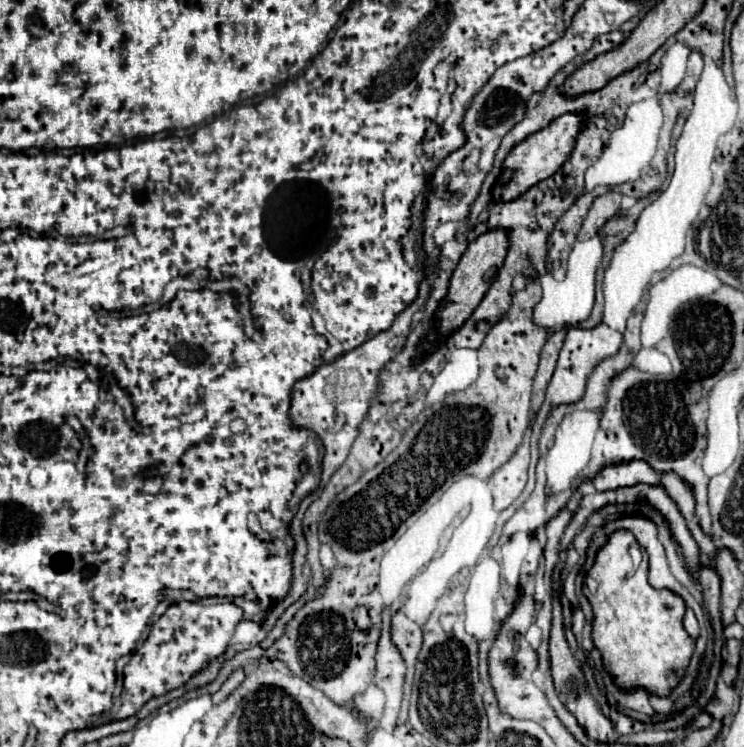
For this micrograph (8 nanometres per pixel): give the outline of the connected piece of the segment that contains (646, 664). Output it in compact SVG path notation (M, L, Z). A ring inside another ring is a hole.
M629 531L613 533L609 543L597 553L593 571L589 571L589 579L595 579L597 583L597 589L587 591L595 613L593 643L603 655L605 671L613 677L619 689L633 691L641 687L651 695L667 697L681 683L695 651L695 641L683 629L683 599L673 591L659 591L649 585L645 559L633 575L623 571L623 567L619 569L619 563L627 563L629 559L629 555L621 551L627 551L633 543Z

